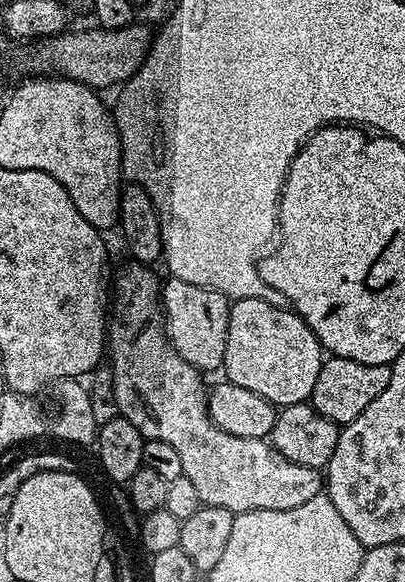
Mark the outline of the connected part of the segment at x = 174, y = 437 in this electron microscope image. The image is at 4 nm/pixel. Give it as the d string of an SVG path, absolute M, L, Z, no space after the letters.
M131 264L120 274L120 279L114 282L114 301L110 306L110 321L106 331L106 350L112 354L112 398L116 401L119 417L130 420L130 424L134 424L134 428L138 428L144 433L145 439L157 438L158 440L166 440L166 444L171 444L178 451L178 456L182 459L182 474L186 475L198 488L198 496L201 503L205 506L221 506L226 508L234 515L245 514L251 510L289 510L290 508L298 508L298 504L306 504L306 500L314 500L314 496L318 496L325 489L326 478L321 471L310 468L306 464L294 464L290 460L286 460L286 456L282 456L282 452L278 452L272 447L271 441L263 438L243 438L242 436L232 436L230 432L226 432L222 428L218 428L214 424L214 420L208 411L209 387L204 387L205 375L201 371L196 370L186 360L182 360L182 356L178 356L178 352L168 343L168 334L164 331L164 311L160 304L160 292L162 289L161 279L156 279L156 274L151 265L148 264Z

